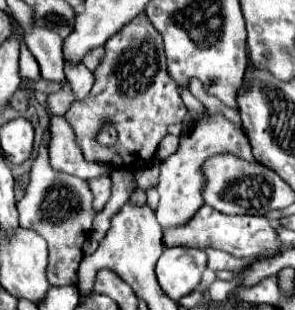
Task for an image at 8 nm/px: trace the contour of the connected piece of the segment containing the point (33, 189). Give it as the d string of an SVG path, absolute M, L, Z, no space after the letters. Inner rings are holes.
M45 130L39 144L39 154L33 160L29 184L23 200L17 204L19 224L23 228L35 230L49 244L49 268L47 278L53 286L77 286L77 268L83 258L83 242L91 234L91 224L95 218L93 192L89 184L77 176L61 174L49 164L49 142L51 132Z

